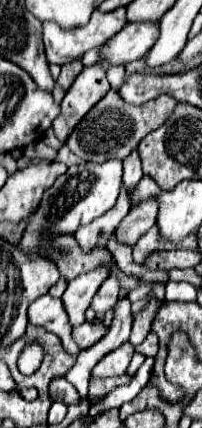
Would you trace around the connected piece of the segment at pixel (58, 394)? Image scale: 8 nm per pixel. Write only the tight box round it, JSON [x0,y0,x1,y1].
[50,378,80,404]

